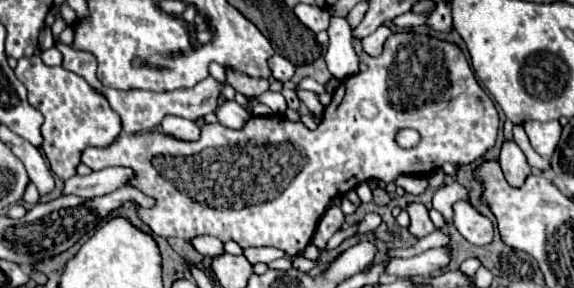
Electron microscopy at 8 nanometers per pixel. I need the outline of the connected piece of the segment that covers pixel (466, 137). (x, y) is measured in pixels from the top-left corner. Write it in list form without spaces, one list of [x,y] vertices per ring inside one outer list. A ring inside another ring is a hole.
[[[404,30],[404,32],[394,32],[388,36],[388,40],[384,42],[384,50],[380,56],[368,56],[366,52],[358,52],[358,60],[366,66],[366,70],[360,70],[358,74],[354,76],[348,76],[340,82],[340,86],[336,88],[336,94],[332,96],[332,102],[326,106],[324,110],[324,116],[322,116],[322,124],[316,128],[316,130],[308,130],[302,122],[288,122],[284,120],[282,116],[266,116],[266,118],[260,118],[260,116],[252,116],[250,122],[242,128],[242,130],[232,130],[232,128],[226,128],[222,126],[220,122],[216,124],[206,124],[202,126],[202,136],[200,140],[196,142],[184,142],[184,140],[174,140],[172,136],[166,136],[166,134],[160,134],[160,132],[138,132],[138,134],[122,134],[110,148],[86,148],[86,152],[82,154],[82,162],[86,166],[90,166],[92,170],[104,170],[108,166],[124,166],[124,168],[130,168],[134,172],[132,180],[130,180],[130,186],[134,186],[136,190],[144,192],[146,196],[154,198],[154,208],[142,208],[140,204],[136,204],[136,212],[138,216],[142,218],[144,224],[148,224],[152,228],[154,234],[162,236],[162,238],[170,238],[170,236],[176,236],[176,238],[184,238],[184,240],[192,240],[196,236],[202,236],[202,234],[208,234],[208,236],[214,236],[222,242],[228,242],[228,240],[234,240],[238,242],[238,246],[242,248],[248,248],[248,246],[274,246],[274,248],[280,248],[284,250],[286,254],[290,256],[298,256],[304,252],[304,248],[310,244],[312,240],[312,234],[320,222],[320,218],[324,216],[324,212],[328,210],[332,198],[340,196],[340,192],[350,192],[354,190],[358,184],[366,182],[366,180],[384,180],[384,182],[394,182],[398,178],[398,174],[408,174],[408,176],[422,176],[422,178],[428,178],[434,170],[442,168],[444,162],[450,162],[454,166],[466,166],[466,164],[472,164],[474,160],[482,158],[494,144],[496,144],[496,136],[498,136],[498,112],[496,112],[496,106],[494,102],[488,98],[488,94],[480,88],[480,84],[476,82],[474,78],[474,72],[468,64],[466,68],[466,56],[464,52],[452,44],[452,42],[444,42],[444,40],[438,40],[434,36],[428,36],[428,34],[414,34],[412,30]],[[400,128],[416,128],[422,136],[422,142],[416,146],[416,148],[410,148],[410,150],[404,150],[400,148],[396,142],[394,142],[394,136]]]

